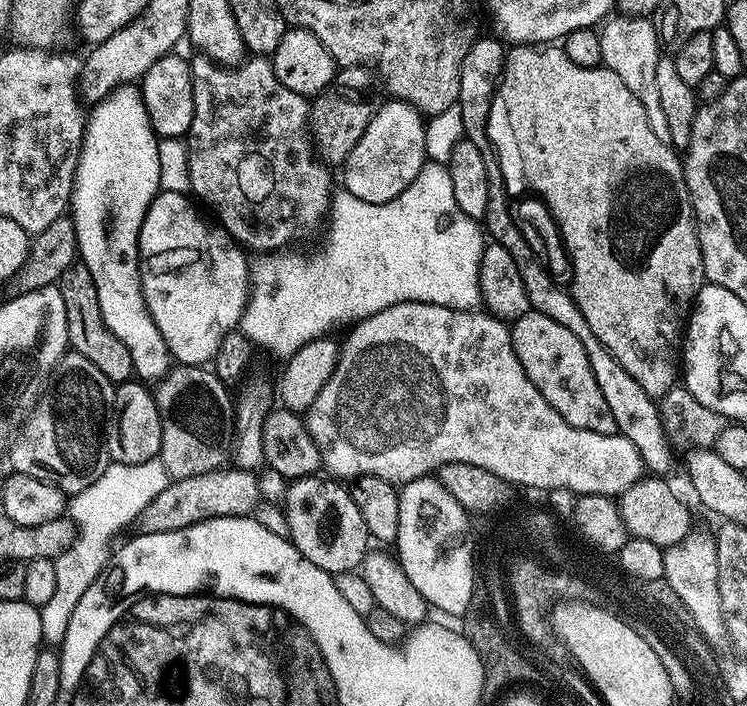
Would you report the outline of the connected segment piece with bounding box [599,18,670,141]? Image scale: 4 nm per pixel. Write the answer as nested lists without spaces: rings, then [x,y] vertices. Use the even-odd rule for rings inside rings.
[[[648,18],[615,19],[609,19],[599,29],[604,59],[603,67],[618,74],[618,78],[626,82],[630,94],[634,94],[634,98],[642,102],[646,110],[646,118],[650,118],[650,127],[654,129],[654,134],[658,134],[658,138],[670,141],[670,129],[664,111],[662,111],[660,99],[658,99],[658,85],[654,79],[654,70],[658,70],[658,58],[662,54],[660,37],[656,35],[656,25]]]

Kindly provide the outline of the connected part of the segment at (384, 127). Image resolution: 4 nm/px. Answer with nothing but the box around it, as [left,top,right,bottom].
[343,99,426,202]

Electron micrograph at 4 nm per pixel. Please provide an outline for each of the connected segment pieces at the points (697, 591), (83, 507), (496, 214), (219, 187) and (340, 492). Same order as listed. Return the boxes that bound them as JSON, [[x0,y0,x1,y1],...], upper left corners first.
[[664,531,726,642],[39,458,169,645],[458,39,672,474],[186,54,330,254],[282,474,370,574]]

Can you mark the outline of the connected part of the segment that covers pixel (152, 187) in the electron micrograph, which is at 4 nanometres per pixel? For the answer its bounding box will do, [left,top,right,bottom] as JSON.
[70,82,173,382]

